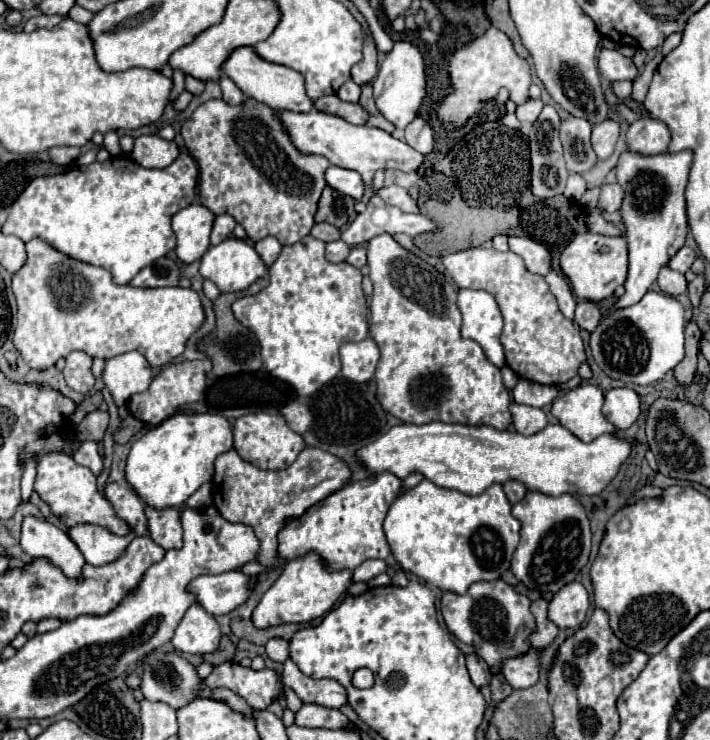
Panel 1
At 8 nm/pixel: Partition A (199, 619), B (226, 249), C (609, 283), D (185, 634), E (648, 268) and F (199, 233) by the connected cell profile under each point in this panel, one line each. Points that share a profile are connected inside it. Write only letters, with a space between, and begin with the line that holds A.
A D
B
C
E
F

